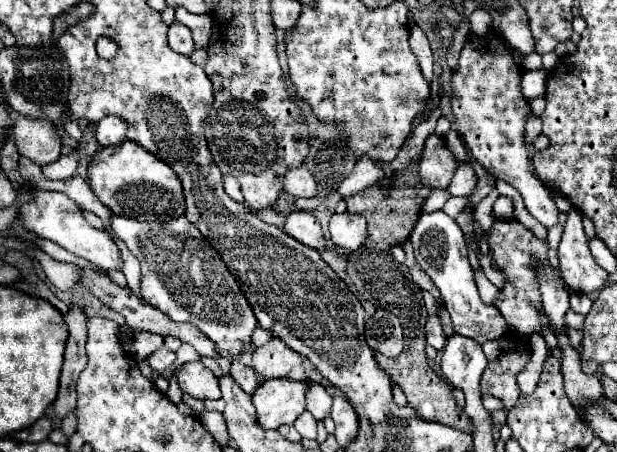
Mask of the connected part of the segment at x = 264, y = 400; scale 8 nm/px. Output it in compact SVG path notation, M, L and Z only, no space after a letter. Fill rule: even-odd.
M285 377L267 379L253 395L253 405L261 425L265 425L265 429L279 429L285 423L293 423L305 411L307 391L307 381L293 381Z

